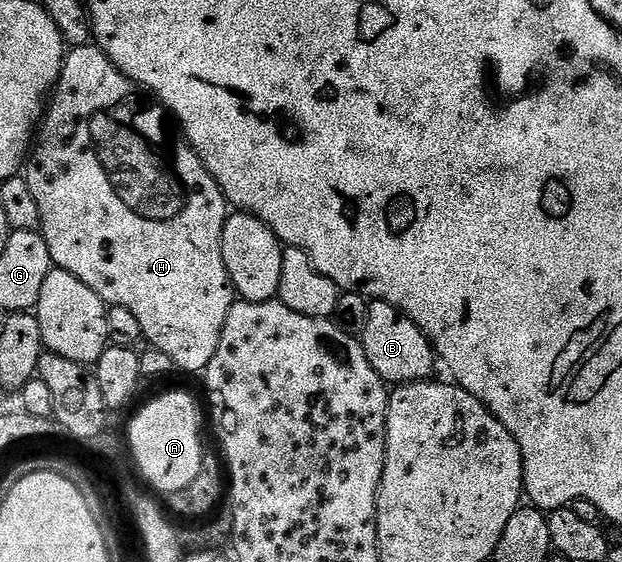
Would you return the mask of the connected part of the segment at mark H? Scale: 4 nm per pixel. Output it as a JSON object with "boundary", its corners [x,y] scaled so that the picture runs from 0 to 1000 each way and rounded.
{"boundary":[[[148,77],[119,84],[106,98],[98,135],[90,155],[82,164],[82,176],[71,194],[56,254],[45,274],[43,290],[37,301],[43,331],[50,331],[50,345],[63,367],[66,422],[76,431],[76,445],[82,445],[82,459],[90,475],[121,488],[159,530],[175,544],[198,544],[217,559],[227,582],[227,596],[244,617],[262,623],[268,637],[275,637],[280,657],[293,655],[297,662],[328,664],[330,653],[346,637],[346,623],[352,623],[352,601],[359,594],[359,580],[365,573],[365,559],[375,550],[378,521],[375,505],[368,500],[365,473],[359,466],[359,402],[362,390],[371,383],[370,365],[355,335],[339,317],[333,295],[314,274],[314,267],[288,233],[286,222],[275,212],[264,185],[251,171],[241,167],[225,149],[204,139],[182,116],[178,103]]]}

